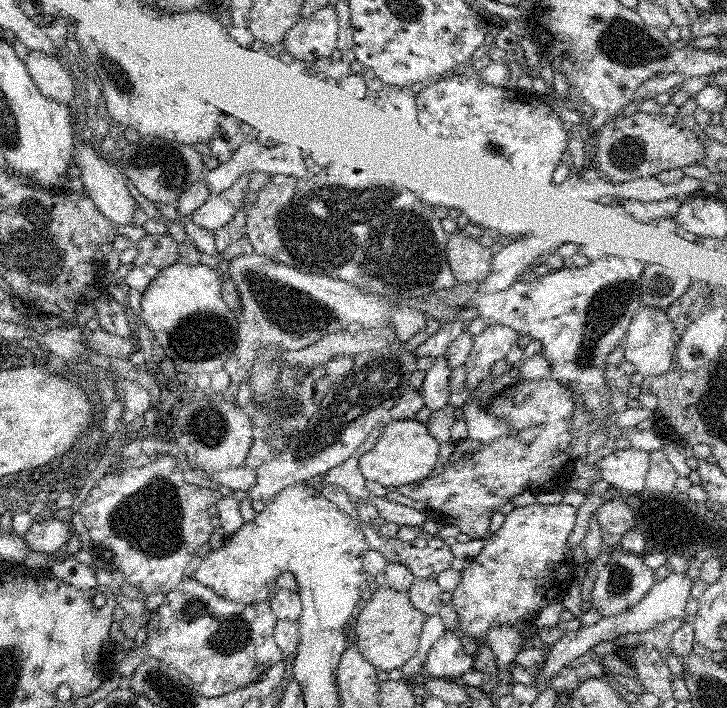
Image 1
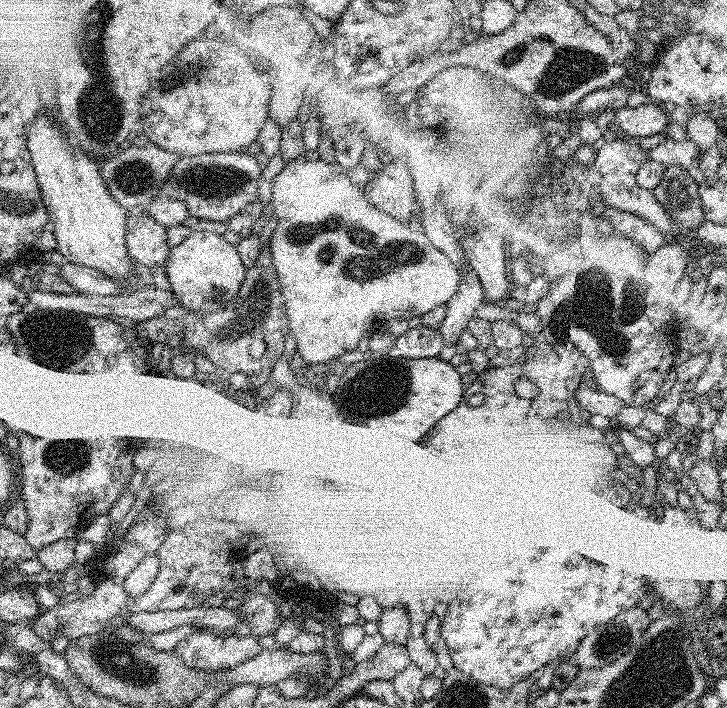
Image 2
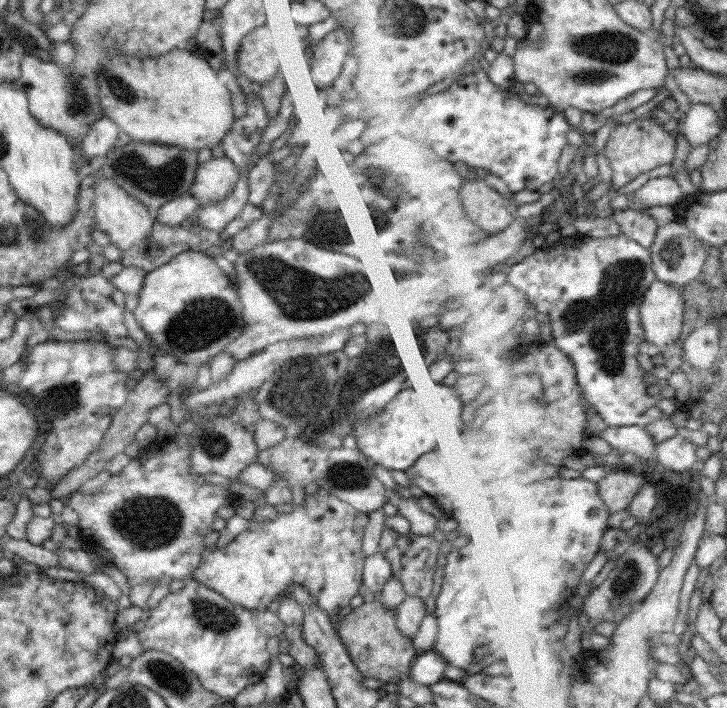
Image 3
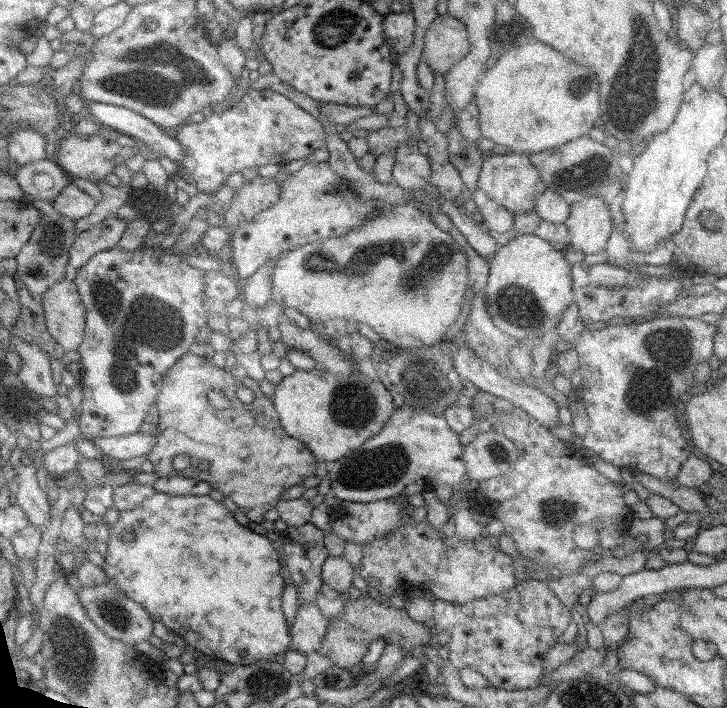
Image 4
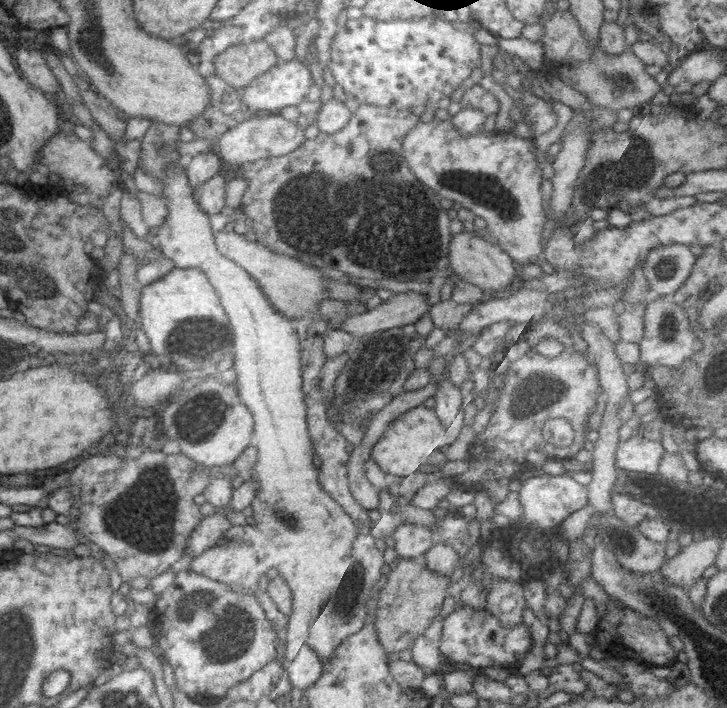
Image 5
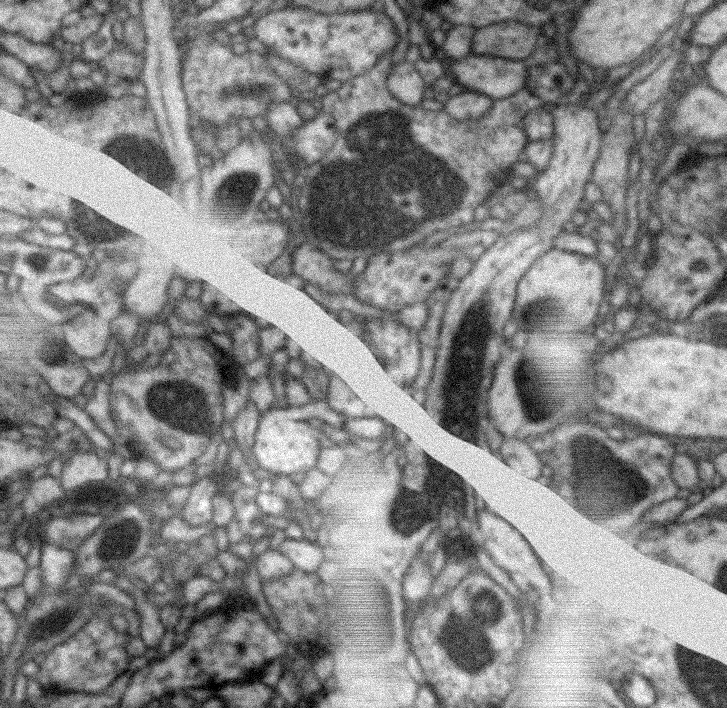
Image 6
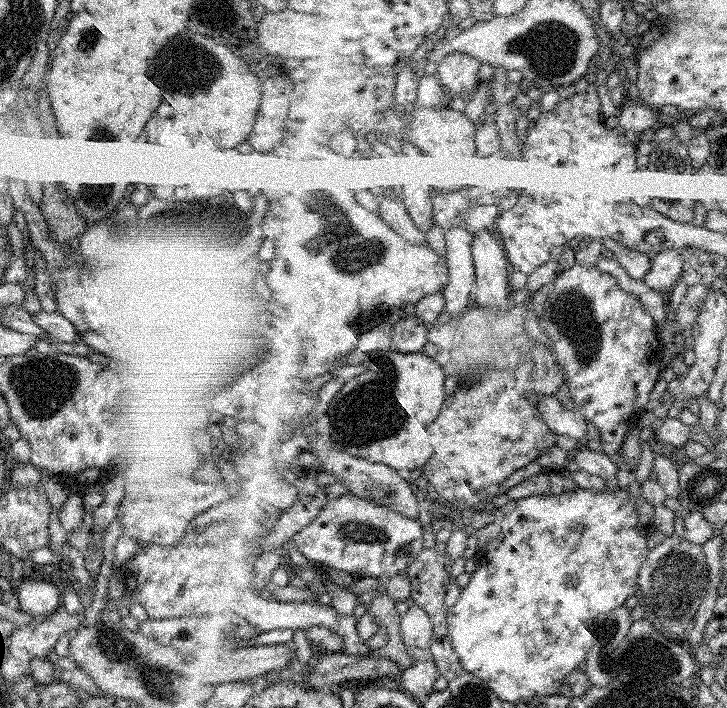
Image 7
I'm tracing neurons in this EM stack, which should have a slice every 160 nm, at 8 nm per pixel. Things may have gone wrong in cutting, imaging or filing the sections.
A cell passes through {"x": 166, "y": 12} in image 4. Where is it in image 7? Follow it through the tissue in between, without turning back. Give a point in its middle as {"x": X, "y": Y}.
{"x": 552, "y": 40}

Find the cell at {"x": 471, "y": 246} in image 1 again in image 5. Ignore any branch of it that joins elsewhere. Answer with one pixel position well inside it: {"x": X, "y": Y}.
{"x": 475, "y": 260}

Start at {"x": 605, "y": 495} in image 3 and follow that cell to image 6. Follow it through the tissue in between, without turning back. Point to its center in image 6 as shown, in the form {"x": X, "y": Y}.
{"x": 71, "y": 532}

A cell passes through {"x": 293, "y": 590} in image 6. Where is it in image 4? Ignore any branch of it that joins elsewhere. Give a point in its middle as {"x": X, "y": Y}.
{"x": 346, "y": 636}

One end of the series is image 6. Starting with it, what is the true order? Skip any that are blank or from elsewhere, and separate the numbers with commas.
6, 5, 1, 3, 4, 2, 7

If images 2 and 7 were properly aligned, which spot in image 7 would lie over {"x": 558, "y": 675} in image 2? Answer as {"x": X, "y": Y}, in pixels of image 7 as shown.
{"x": 564, "y": 676}

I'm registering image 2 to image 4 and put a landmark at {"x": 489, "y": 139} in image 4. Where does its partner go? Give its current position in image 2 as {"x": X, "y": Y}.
{"x": 244, "y": 136}

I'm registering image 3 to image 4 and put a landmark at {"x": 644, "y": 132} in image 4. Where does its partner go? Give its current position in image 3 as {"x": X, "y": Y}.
{"x": 70, "y": 144}

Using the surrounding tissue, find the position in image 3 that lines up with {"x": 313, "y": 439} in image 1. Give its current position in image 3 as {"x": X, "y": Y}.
{"x": 322, "y": 422}

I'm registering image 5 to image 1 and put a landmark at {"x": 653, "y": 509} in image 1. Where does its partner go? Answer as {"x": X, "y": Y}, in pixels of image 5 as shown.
{"x": 663, "y": 491}

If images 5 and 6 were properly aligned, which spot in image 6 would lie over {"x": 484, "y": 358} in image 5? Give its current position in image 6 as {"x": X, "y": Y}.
{"x": 235, "y": 368}

